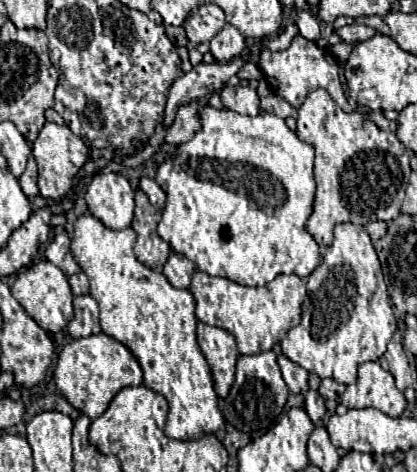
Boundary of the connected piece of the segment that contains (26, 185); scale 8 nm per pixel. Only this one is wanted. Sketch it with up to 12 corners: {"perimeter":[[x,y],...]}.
{"perimeter":[[33,156],[27,160],[19,178],[27,198],[39,194],[37,164]]}

